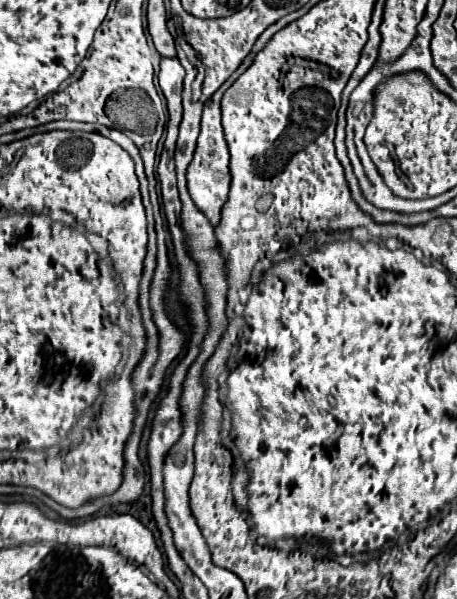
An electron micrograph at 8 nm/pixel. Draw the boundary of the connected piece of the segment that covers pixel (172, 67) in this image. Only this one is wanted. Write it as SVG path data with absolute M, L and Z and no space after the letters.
M161 58L159 86L167 98L171 112L181 112L181 90L183 90L185 70L179 64L179 58Z

